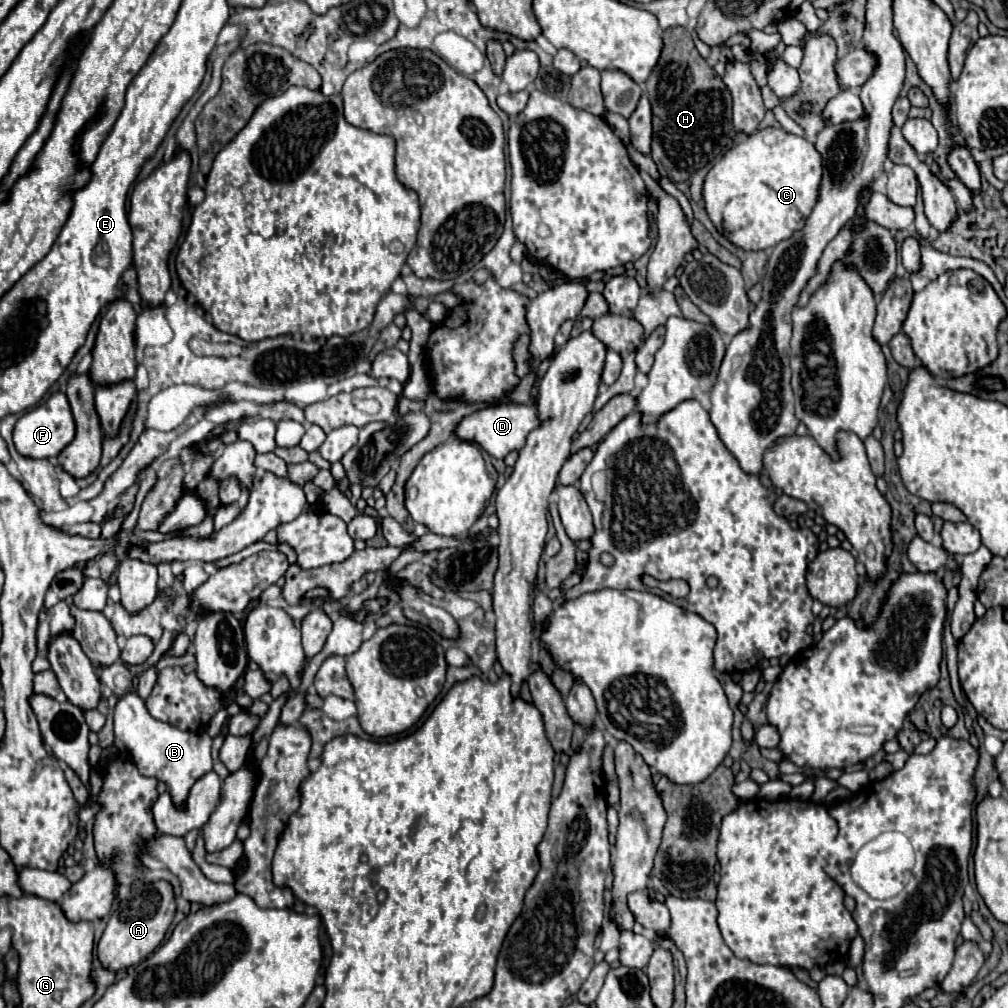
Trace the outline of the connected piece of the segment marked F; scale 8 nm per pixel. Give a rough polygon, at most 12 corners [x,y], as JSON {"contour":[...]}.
{"contour":[[56,392],[14,426],[26,458],[56,458],[76,432],[66,394]]}

